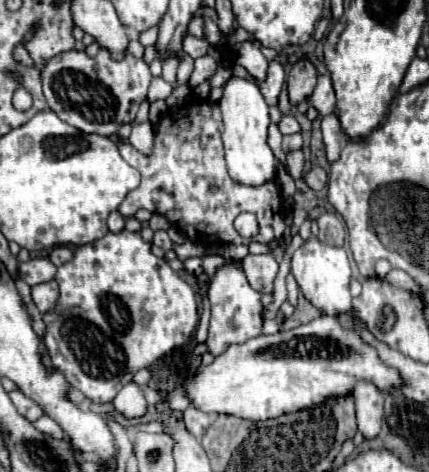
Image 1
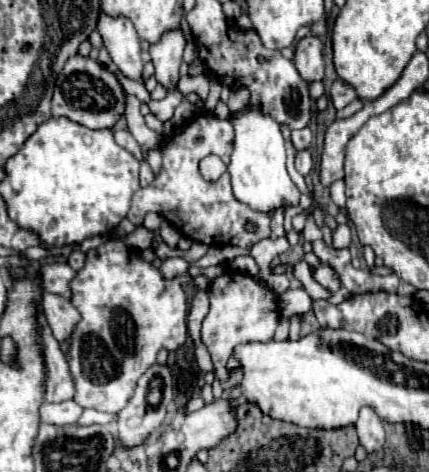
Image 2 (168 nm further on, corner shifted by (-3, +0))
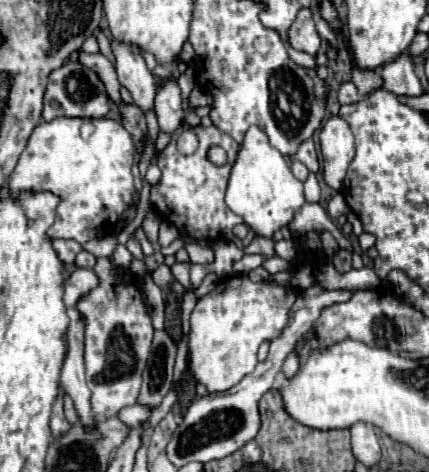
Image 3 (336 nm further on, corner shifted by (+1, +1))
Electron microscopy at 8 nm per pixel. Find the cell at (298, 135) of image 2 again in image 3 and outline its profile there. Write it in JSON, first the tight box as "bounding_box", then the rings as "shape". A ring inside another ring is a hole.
{"bounding_box":[296,139,318,173],"shape":[[[308,139],[300,145],[300,149],[296,153],[296,159],[302,161],[308,167],[308,171],[312,171],[312,173],[318,171],[318,157],[316,157],[316,149],[314,149],[312,139]]]}

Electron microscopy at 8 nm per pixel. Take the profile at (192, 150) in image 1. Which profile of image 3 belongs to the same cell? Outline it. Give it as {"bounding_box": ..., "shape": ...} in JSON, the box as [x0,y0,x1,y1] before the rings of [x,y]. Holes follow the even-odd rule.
{"bounding_box":[150,127,254,247],"shape":[[[194,127],[194,133],[198,135],[200,147],[196,149],[194,155],[180,155],[176,149],[176,135],[172,135],[172,141],[168,143],[168,147],[164,147],[160,151],[160,157],[156,159],[160,171],[162,171],[162,179],[160,185],[152,187],[150,191],[150,205],[154,207],[154,211],[158,211],[162,215],[164,221],[172,223],[178,231],[194,237],[194,239],[204,239],[204,241],[232,241],[236,247],[246,247],[252,239],[254,239],[254,231],[250,229],[248,235],[244,239],[234,237],[232,229],[236,225],[242,223],[242,219],[238,215],[234,215],[228,205],[224,203],[224,191],[226,191],[226,183],[230,177],[230,169],[236,161],[238,149],[240,145],[226,133],[222,133],[220,129],[212,127]],[[210,145],[220,145],[228,151],[228,163],[224,167],[216,167],[206,159],[208,147]]]}

